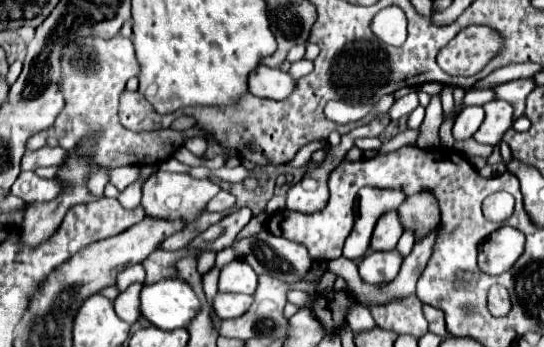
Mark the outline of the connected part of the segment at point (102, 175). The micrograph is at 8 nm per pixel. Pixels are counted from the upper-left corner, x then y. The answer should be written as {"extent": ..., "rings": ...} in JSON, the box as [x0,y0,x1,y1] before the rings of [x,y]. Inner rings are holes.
{"extent":[87,170,107,198],"rings":[[[99,170],[97,174],[93,174],[87,182],[87,188],[89,192],[95,196],[95,198],[101,198],[103,196],[103,190],[105,190],[105,184],[107,184],[107,170]]]}

